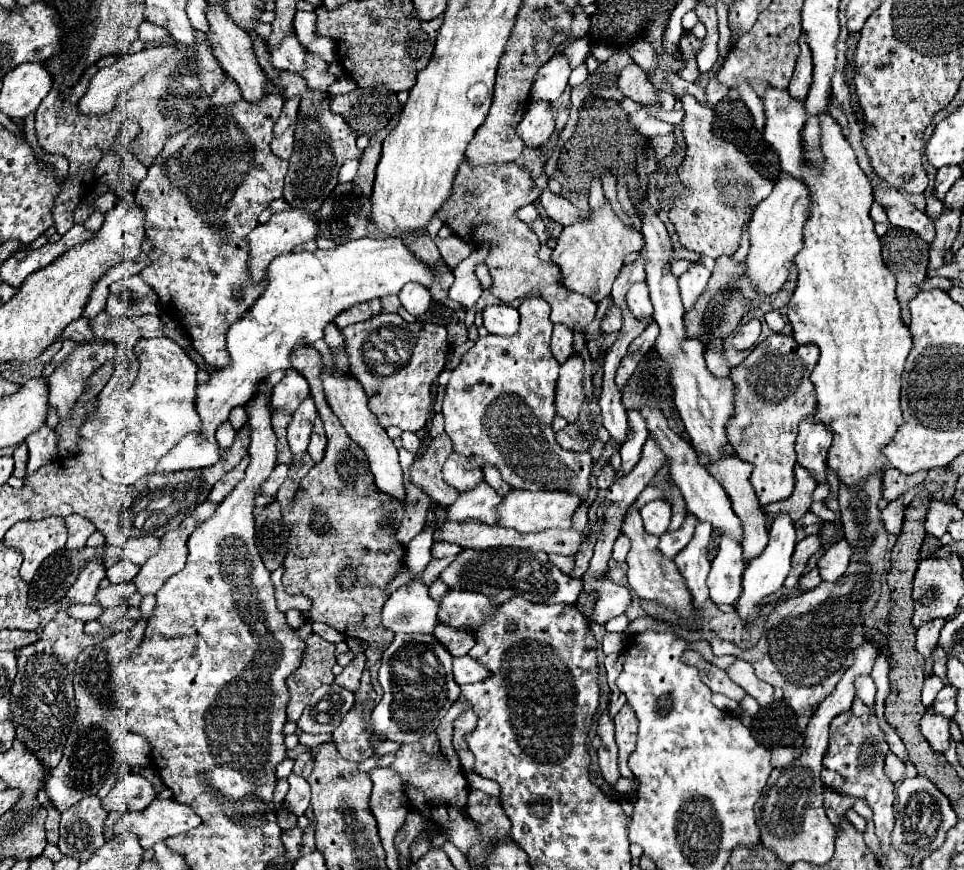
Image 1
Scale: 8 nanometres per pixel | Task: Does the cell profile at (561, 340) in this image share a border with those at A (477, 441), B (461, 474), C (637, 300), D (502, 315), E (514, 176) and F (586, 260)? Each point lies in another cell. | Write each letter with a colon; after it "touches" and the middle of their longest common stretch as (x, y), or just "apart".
A: touches (550, 346)
B: apart
C: apart
D: apart
E: touches (566, 326)
F: apart

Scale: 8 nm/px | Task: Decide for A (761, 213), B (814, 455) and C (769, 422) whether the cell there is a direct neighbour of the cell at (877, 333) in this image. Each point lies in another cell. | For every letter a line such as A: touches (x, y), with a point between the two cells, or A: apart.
A: touches (809, 210)
B: touches (831, 440)
C: touches (812, 369)

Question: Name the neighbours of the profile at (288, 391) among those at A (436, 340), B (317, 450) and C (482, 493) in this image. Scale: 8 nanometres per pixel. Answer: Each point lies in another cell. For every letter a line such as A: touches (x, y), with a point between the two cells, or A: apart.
A: apart
B: apart
C: apart

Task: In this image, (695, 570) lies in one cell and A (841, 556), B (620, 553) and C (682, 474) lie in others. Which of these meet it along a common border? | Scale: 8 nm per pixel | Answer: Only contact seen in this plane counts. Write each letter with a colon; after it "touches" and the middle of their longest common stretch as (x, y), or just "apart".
A: apart
B: apart
C: touches (707, 523)

